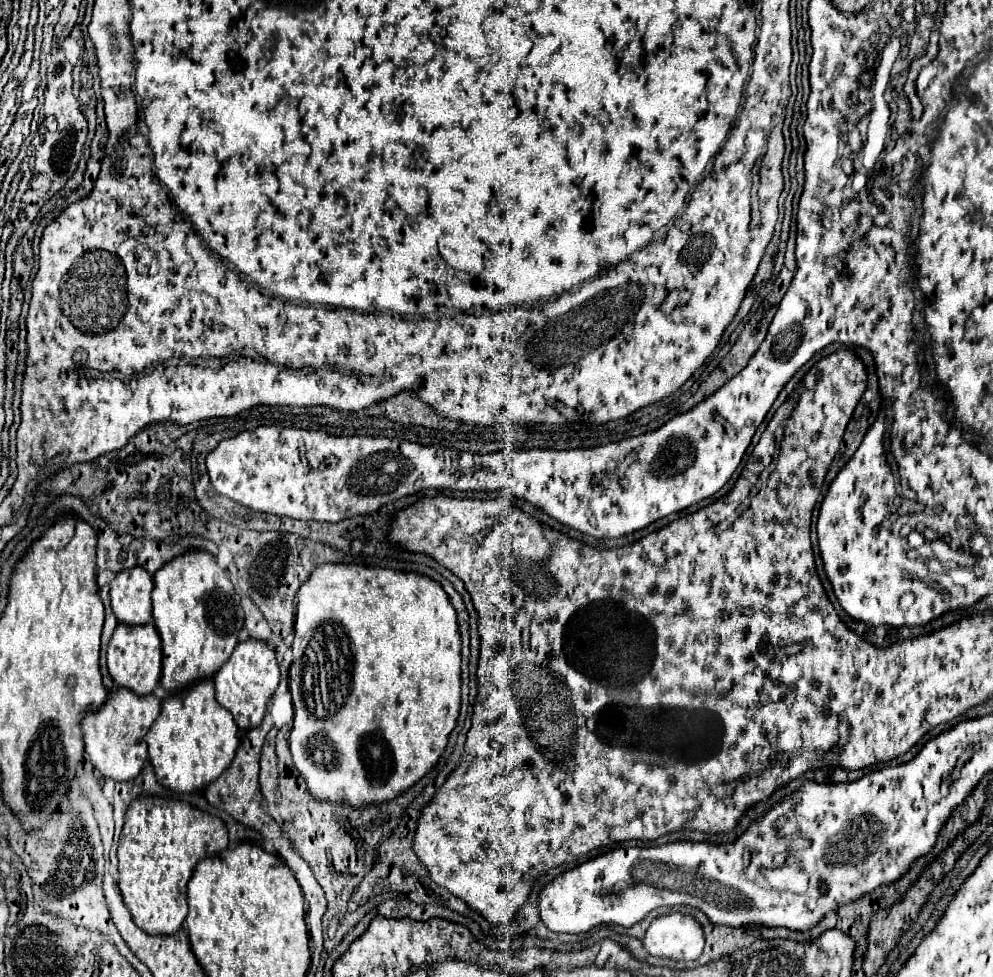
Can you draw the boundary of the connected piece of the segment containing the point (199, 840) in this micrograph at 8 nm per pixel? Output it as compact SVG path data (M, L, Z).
M138 797L126 811L126 823L118 843L118 887L122 901L132 913L134 923L150 935L174 935L182 929L186 919L186 885L200 859L224 851L228 845L228 831L222 819L212 817L184 801L170 801L162 797Z

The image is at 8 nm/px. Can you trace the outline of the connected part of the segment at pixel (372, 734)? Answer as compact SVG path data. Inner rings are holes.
M330 563L314 569L310 579L296 591L296 623L294 623L294 661L290 665L290 693L294 705L294 725L290 731L290 753L294 767L304 777L310 795L318 801L328 801L336 805L348 803L352 809L380 805L384 801L396 799L400 793L408 791L418 783L440 759L446 749L448 735L456 727L460 711L460 633L456 611L444 593L444 589L418 573L402 573L392 569L364 569L354 563Z

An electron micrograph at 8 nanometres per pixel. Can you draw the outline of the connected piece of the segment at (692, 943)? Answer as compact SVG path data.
M668 913L652 919L642 945L656 957L694 961L704 949L704 931L702 925L690 915Z

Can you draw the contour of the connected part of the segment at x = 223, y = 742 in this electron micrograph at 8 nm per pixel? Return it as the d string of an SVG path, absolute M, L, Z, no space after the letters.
M200 681L192 689L164 697L160 717L146 733L146 743L158 783L176 793L196 793L228 769L240 739L232 713L214 699L212 681Z

